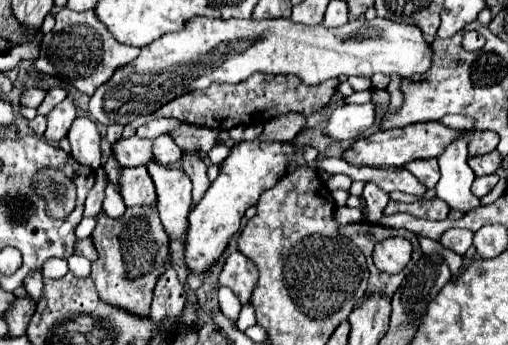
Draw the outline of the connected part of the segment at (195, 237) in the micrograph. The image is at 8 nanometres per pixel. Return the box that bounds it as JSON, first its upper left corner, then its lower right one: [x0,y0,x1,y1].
[185,140,295,272]

